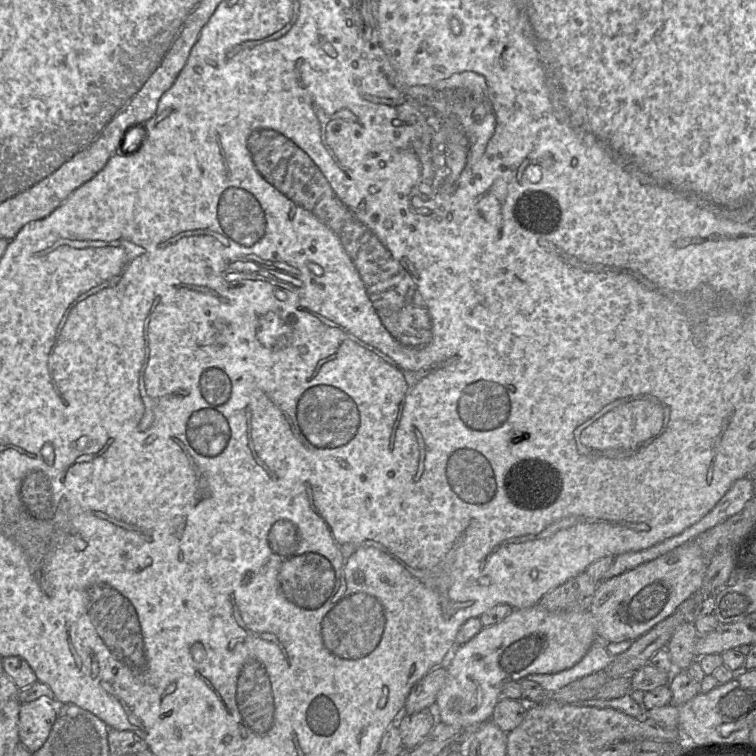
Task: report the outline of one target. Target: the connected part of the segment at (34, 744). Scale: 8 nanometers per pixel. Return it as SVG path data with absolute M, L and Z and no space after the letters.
M37 699L23 703L19 710L19 738L31 753L38 751L46 742L58 714L54 699Z

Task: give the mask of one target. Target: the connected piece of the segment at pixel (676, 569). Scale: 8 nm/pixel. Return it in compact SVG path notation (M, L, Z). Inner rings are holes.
M694 541L608 580L598 582L589 611L596 620L599 639L609 642L636 640L674 613L702 585L705 554Z

